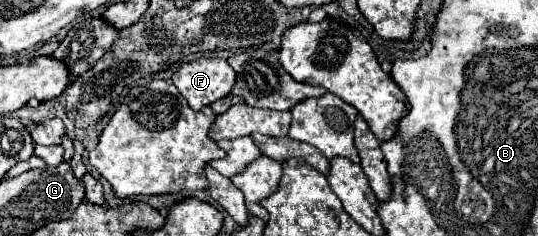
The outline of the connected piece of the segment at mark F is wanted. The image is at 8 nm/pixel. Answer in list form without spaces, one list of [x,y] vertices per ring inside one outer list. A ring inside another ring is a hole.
[[[199,57],[195,61],[183,63],[171,77],[173,85],[187,99],[191,109],[223,99],[231,93],[235,83],[235,71],[225,59],[219,57]]]

